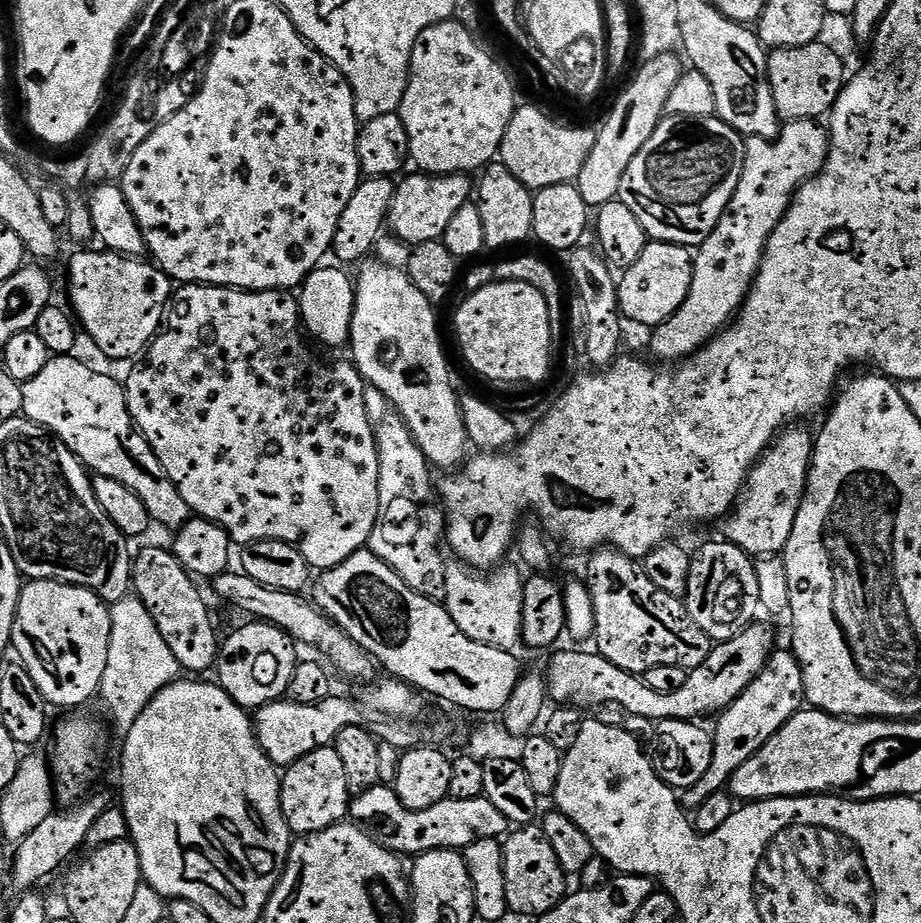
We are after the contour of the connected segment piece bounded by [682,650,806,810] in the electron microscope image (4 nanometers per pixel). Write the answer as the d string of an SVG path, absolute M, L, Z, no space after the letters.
M791 650L773 651L768 657L764 671L758 673L754 682L746 686L746 690L732 705L719 713L716 730L711 733L713 740L713 758L710 761L710 770L699 779L698 784L683 789L682 803L685 809L700 808L716 792L725 791L733 774L746 762L746 758L754 758L790 718L805 707L804 678L802 666L795 652Z

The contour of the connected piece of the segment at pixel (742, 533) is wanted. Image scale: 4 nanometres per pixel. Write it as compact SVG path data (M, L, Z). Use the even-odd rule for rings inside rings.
M792 426L776 437L771 448L760 457L752 467L747 485L730 515L723 521L723 539L729 544L738 546L753 558L780 556L786 542L790 542L790 534L794 530L794 518L798 518L798 510L802 506L804 491L808 485L808 471L812 465L813 433L808 433L804 426Z

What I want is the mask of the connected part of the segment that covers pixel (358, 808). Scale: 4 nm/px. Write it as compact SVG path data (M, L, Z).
M375 784L370 790L353 795L350 816L370 834L370 838L374 838L374 842L391 852L415 858L421 852L463 850L479 840L500 840L509 835L506 814L502 814L502 810L498 810L498 806L494 806L485 795L465 800L449 798L426 810L410 810L386 784Z

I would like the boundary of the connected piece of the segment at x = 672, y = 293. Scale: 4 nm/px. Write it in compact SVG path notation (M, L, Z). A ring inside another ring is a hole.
M652 240L642 250L638 262L634 266L623 269L618 280L616 293L620 299L620 315L625 321L633 320L636 324L641 324L645 330L651 330L665 324L672 315L686 302L686 294L690 294L690 282L694 278L694 252L691 248L684 248L680 244L667 244L661 240Z

